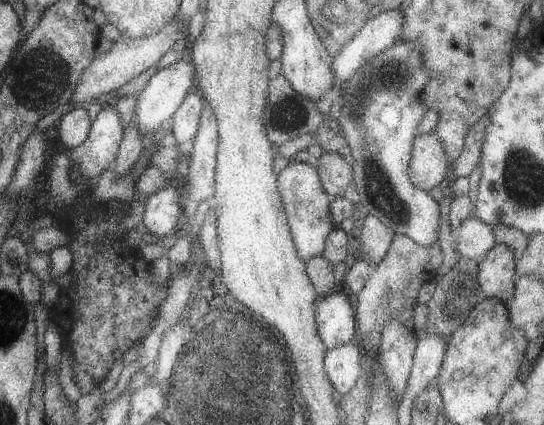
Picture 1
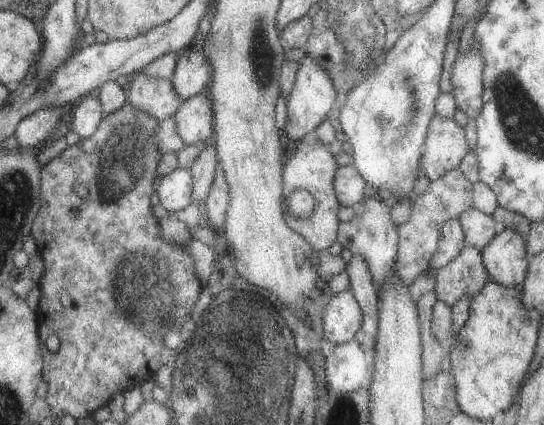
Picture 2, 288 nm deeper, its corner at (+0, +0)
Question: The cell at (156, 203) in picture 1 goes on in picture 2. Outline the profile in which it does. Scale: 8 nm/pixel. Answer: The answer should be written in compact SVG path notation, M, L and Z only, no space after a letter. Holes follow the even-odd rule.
M173 170L155 182L157 202L169 216L191 204L191 190L193 180L189 170Z

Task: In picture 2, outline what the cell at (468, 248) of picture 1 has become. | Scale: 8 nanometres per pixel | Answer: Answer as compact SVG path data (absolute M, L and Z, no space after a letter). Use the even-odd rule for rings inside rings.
M473 206L469 210L465 210L457 220L461 222L461 228L463 228L465 248L483 250L499 232L505 230L505 226L495 222L493 216L487 216Z

